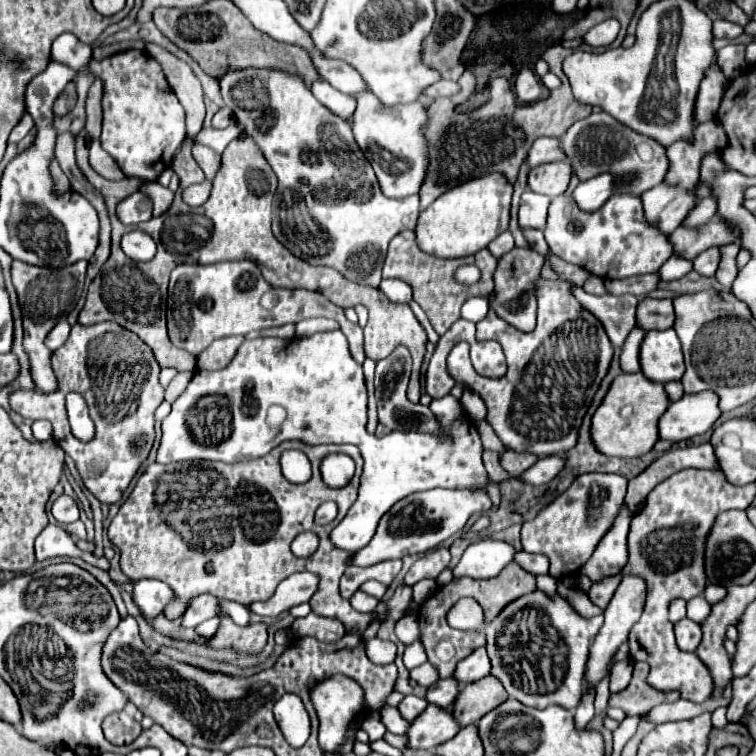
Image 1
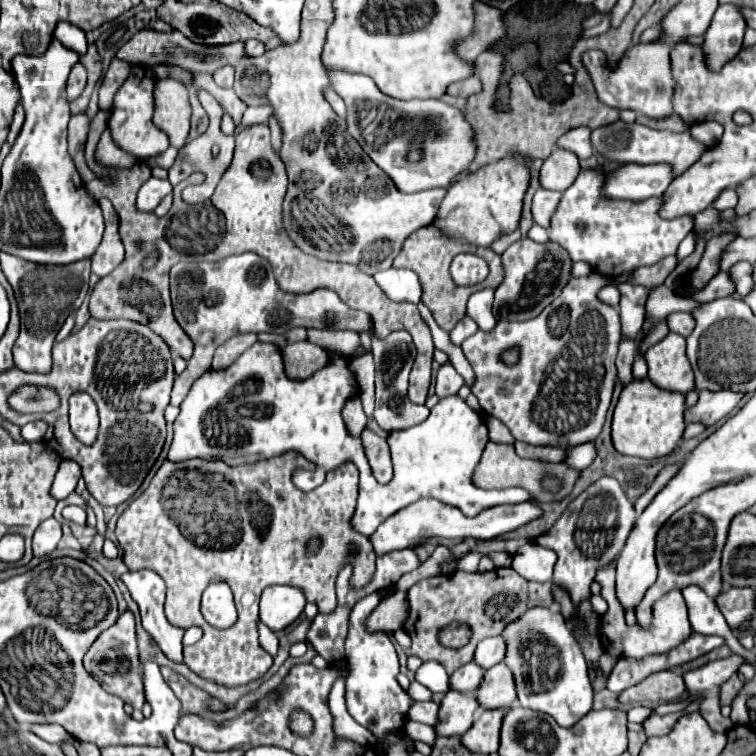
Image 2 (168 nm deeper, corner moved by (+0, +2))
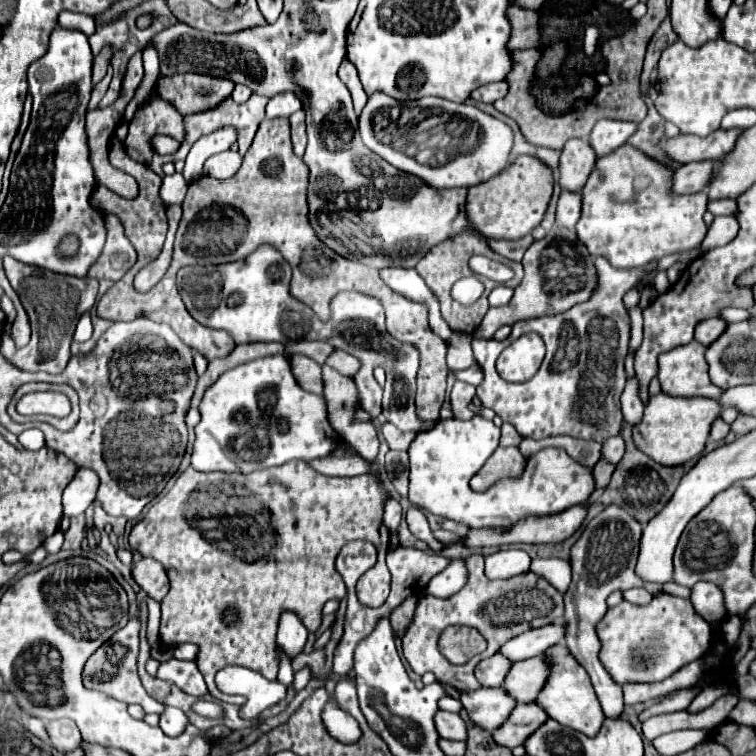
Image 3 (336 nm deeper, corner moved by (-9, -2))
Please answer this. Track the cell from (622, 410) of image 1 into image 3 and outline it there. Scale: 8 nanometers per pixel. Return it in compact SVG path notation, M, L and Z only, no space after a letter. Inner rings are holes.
M659 393L655 397L649 397L649 405L645 407L643 421L633 427L635 445L651 459L663 465L683 465L703 453L711 425L721 415L721 411L723 405L719 405L719 401L715 399L705 399L705 397L683 399L683 397L671 397Z

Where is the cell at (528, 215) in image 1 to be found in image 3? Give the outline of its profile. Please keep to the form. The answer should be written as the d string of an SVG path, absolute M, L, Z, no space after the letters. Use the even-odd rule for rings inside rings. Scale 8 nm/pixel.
M563 189L557 203L557 225L575 229L579 213L581 213L581 193L571 193Z

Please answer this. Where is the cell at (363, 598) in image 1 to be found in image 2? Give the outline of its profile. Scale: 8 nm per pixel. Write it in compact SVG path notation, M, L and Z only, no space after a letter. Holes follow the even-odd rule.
M374 591L362 601L358 601L349 616L349 630L345 641L345 658L350 663L350 675L346 679L346 707L348 713L366 729L374 733L378 739L378 747L382 747L382 737L386 731L396 731L398 735L404 735L404 719L412 705L412 699L406 695L406 691L398 685L398 655L392 645L392 641L386 633L370 633L364 627L366 617L372 613L372 609L378 605L380 593Z

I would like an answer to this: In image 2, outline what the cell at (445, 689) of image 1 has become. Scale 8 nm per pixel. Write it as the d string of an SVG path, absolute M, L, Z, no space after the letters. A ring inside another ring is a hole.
M468 663L462 669L454 671L454 675L450 675L450 689L458 693L470 693L472 697L482 681L482 675L484 671L476 663Z

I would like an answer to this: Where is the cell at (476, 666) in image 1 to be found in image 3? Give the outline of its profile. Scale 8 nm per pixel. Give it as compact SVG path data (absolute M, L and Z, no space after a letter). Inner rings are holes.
M559 621L539 629L529 629L527 633L507 641L501 647L501 653L511 661L523 661L547 651L553 645L561 645L563 633L565 633L565 623L559 623Z

